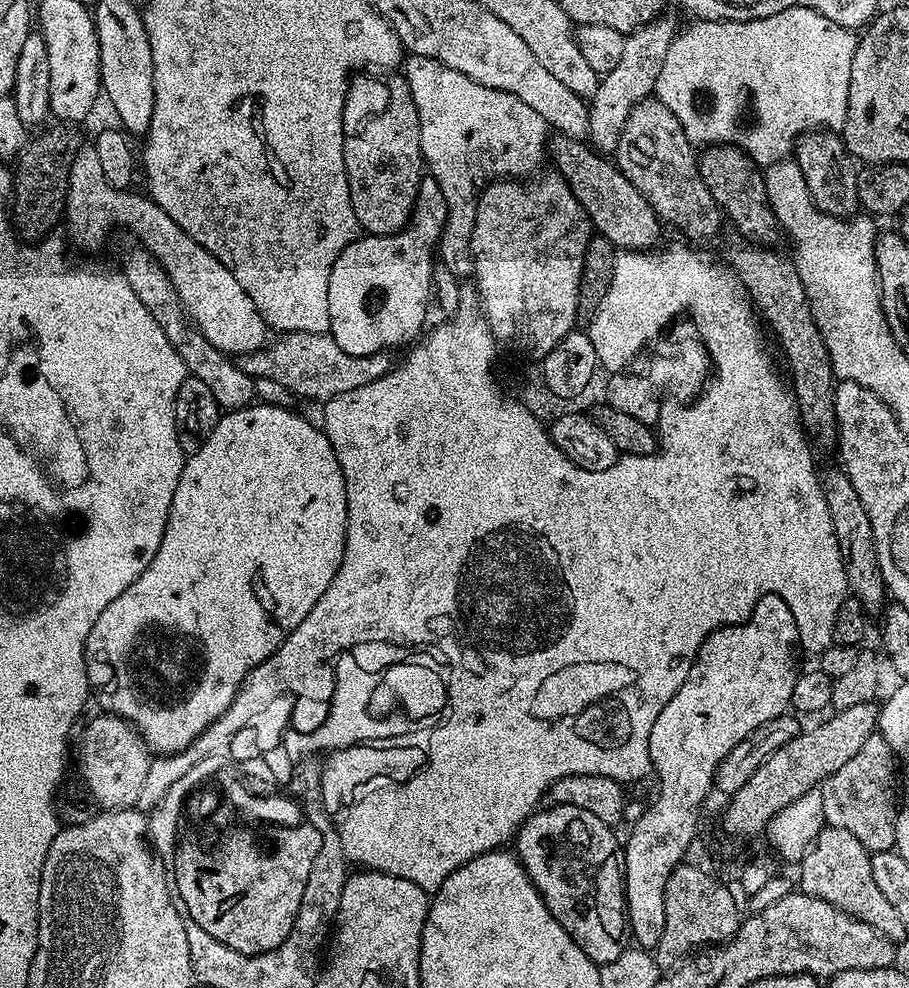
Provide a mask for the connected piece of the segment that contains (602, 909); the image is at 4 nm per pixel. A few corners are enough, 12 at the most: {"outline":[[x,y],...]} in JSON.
{"outline":[[532,813],[514,837],[550,914],[596,965],[630,940],[624,884],[552,884],[552,838],[596,822]]}

